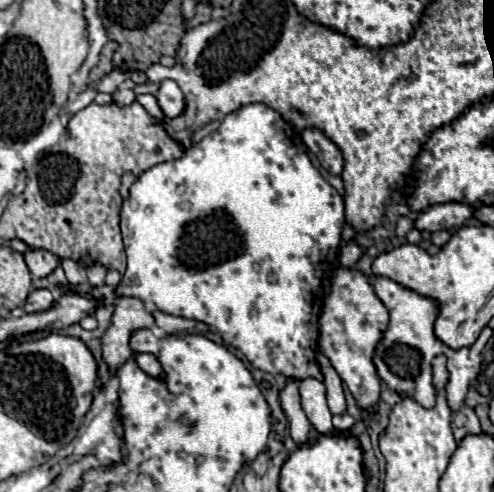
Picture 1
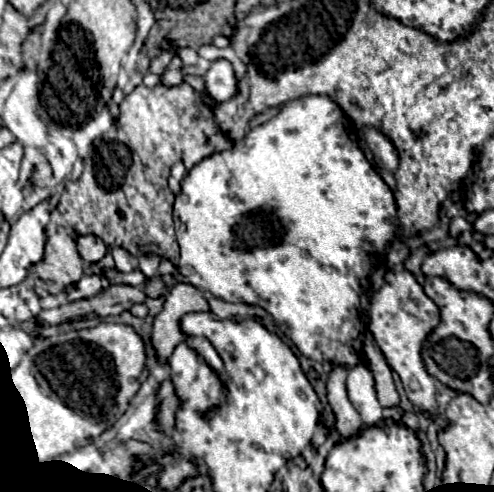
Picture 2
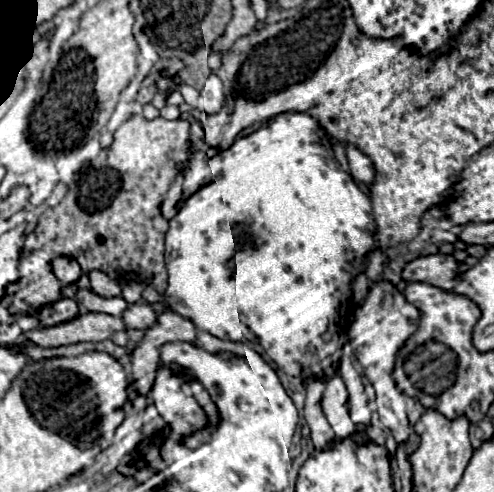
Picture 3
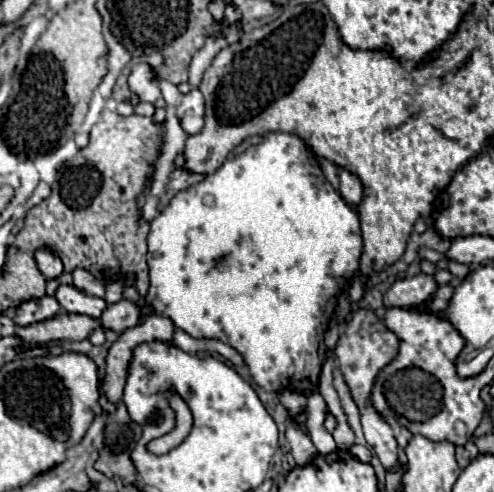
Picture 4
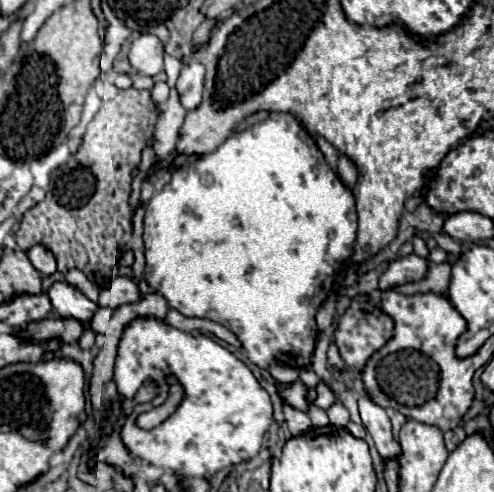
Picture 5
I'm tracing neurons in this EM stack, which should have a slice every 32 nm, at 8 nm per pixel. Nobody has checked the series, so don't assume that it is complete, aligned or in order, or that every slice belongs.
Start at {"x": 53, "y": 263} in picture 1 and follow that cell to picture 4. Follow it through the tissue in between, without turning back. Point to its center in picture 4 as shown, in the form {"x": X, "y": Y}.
{"x": 50, "y": 265}

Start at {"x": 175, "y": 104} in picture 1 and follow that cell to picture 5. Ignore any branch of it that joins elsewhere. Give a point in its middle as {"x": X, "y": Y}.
{"x": 191, "y": 83}

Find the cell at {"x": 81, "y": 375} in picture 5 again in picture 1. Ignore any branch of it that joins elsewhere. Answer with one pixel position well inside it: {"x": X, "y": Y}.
{"x": 29, "y": 401}

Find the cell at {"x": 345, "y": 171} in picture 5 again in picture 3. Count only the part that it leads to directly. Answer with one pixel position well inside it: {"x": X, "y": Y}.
{"x": 362, "y": 169}

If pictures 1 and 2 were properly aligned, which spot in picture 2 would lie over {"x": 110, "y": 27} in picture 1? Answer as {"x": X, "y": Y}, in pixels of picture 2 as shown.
{"x": 162, "y": 8}

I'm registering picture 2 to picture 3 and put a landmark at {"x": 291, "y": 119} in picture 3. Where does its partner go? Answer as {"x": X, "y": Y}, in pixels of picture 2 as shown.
{"x": 311, "y": 105}

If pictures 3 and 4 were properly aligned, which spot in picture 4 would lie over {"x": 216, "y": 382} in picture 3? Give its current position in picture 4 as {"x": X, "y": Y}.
{"x": 189, "y": 383}

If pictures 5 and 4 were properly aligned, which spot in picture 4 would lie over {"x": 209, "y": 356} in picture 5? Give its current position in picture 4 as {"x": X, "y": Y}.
{"x": 217, "y": 379}

